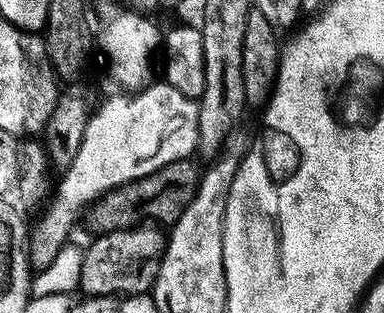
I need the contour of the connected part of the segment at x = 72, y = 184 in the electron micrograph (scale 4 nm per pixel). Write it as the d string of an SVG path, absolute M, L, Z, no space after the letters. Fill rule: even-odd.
M155 81L148 84L138 93L117 93L119 95L107 100L92 117L87 119L84 134L72 157L71 163L57 187L49 221L42 223L43 235L37 236L29 243L28 262L34 270L47 268L55 254L65 245L65 220L81 212L105 196L127 183L157 174L166 166L182 160L188 160L197 149L199 104L196 100L185 97L183 93L173 89L166 81Z

